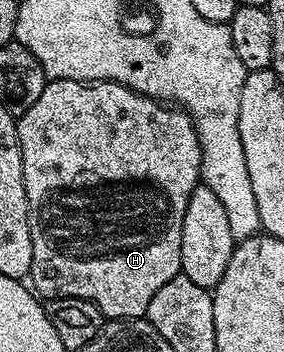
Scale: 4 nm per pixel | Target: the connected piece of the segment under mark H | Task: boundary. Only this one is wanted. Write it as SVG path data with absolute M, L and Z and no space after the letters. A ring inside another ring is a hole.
M49 80L42 95L16 123L16 134L20 140L22 155L22 175L28 200L28 222L32 240L32 271L30 285L41 298L59 299L73 297L86 299L99 307L105 318L117 321L140 319L147 314L150 299L158 295L161 287L166 287L170 279L181 276L180 260L182 259L182 219L186 219L186 203L190 195L201 184L200 164L202 147L198 143L198 131L192 117L179 107L134 91L129 85L119 85L116 81L57 81Z

